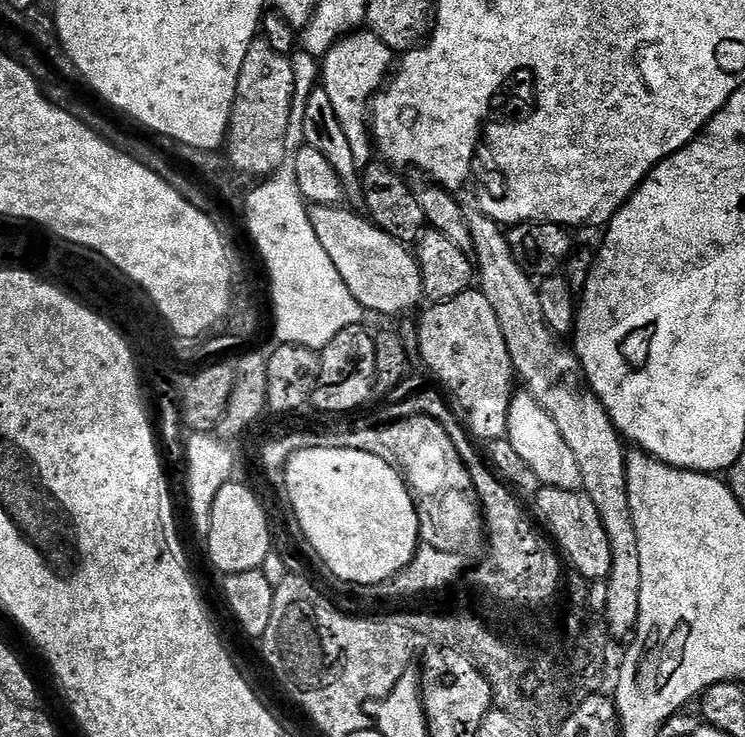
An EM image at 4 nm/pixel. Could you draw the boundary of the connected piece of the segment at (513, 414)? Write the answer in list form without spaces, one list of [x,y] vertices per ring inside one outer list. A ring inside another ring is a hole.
[[[520,390],[512,397],[510,406],[510,422],[508,423],[508,441],[518,450],[518,455],[524,459],[526,466],[538,475],[541,485],[556,489],[579,491],[583,487],[582,472],[575,461],[574,452],[558,434],[558,426],[554,426],[554,418],[534,402],[527,390]]]

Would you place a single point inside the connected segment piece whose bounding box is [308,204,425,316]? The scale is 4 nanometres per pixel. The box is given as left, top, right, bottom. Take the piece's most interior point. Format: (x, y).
(382, 274)

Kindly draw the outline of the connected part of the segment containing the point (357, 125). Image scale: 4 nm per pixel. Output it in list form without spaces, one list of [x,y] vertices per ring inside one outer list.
[[[356,30],[339,39],[321,59],[320,65],[322,65],[321,87],[329,95],[334,114],[337,115],[338,122],[349,139],[354,166],[357,171],[363,172],[374,158],[369,102],[387,81],[394,66],[394,53],[373,32]]]

